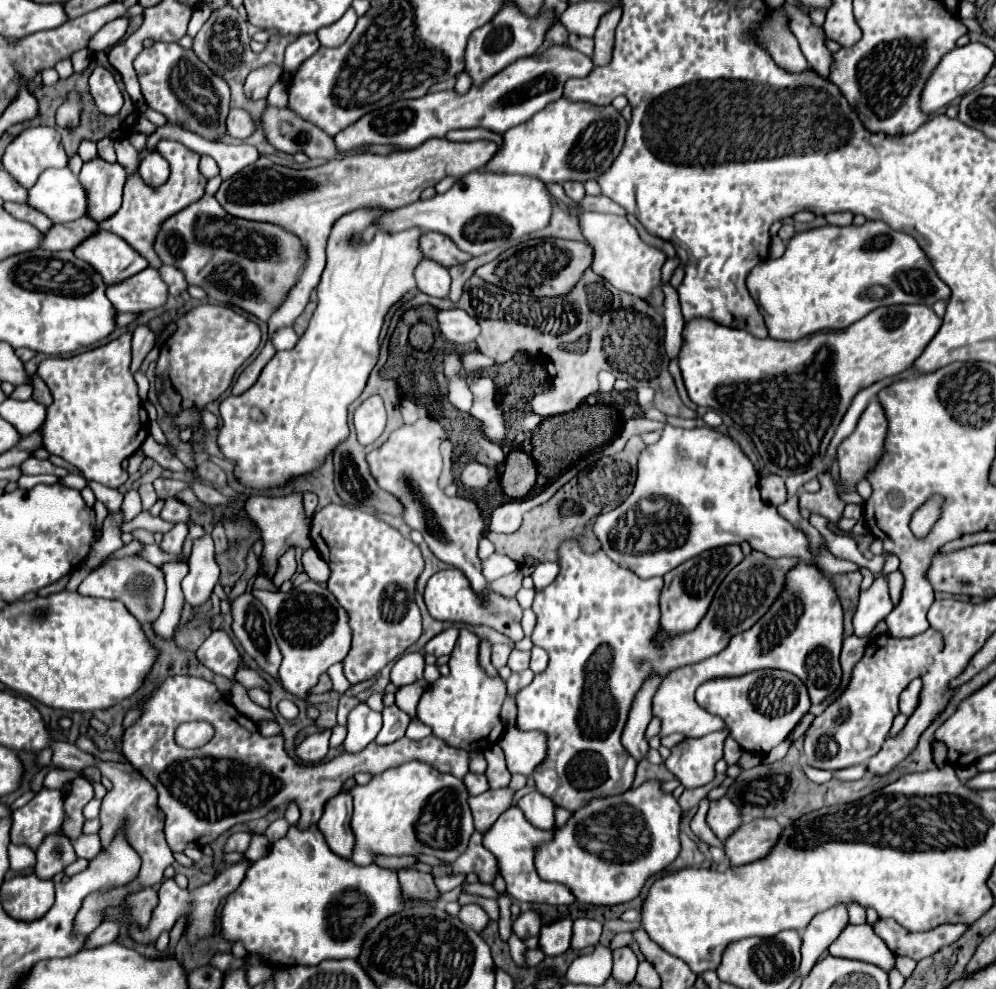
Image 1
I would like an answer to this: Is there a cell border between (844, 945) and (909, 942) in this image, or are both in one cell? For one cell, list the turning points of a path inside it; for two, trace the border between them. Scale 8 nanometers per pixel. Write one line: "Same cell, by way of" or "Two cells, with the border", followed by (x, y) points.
Two cells, with the border (872, 926), (876, 935), (881, 937), (881, 940), (884, 940), (884, 943), (890, 951), (893, 951), (894, 955)

